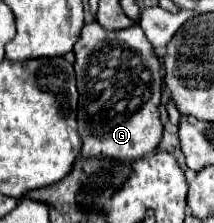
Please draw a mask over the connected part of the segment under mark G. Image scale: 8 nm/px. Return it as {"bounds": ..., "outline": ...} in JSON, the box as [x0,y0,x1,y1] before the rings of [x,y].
{"bounds":[75,22,163,162],"outline":[[[97,22],[85,24],[75,44],[75,74],[79,86],[79,134],[83,138],[83,158],[105,158],[115,162],[135,162],[151,154],[163,136],[163,124],[159,120],[161,104],[161,74],[159,58],[153,46],[145,38],[139,26],[131,26],[117,32],[107,32]]]}

